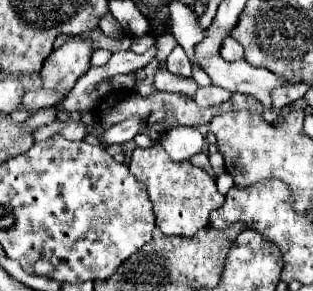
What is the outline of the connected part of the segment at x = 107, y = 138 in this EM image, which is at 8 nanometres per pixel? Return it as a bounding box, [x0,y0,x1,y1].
[101,118,143,148]

